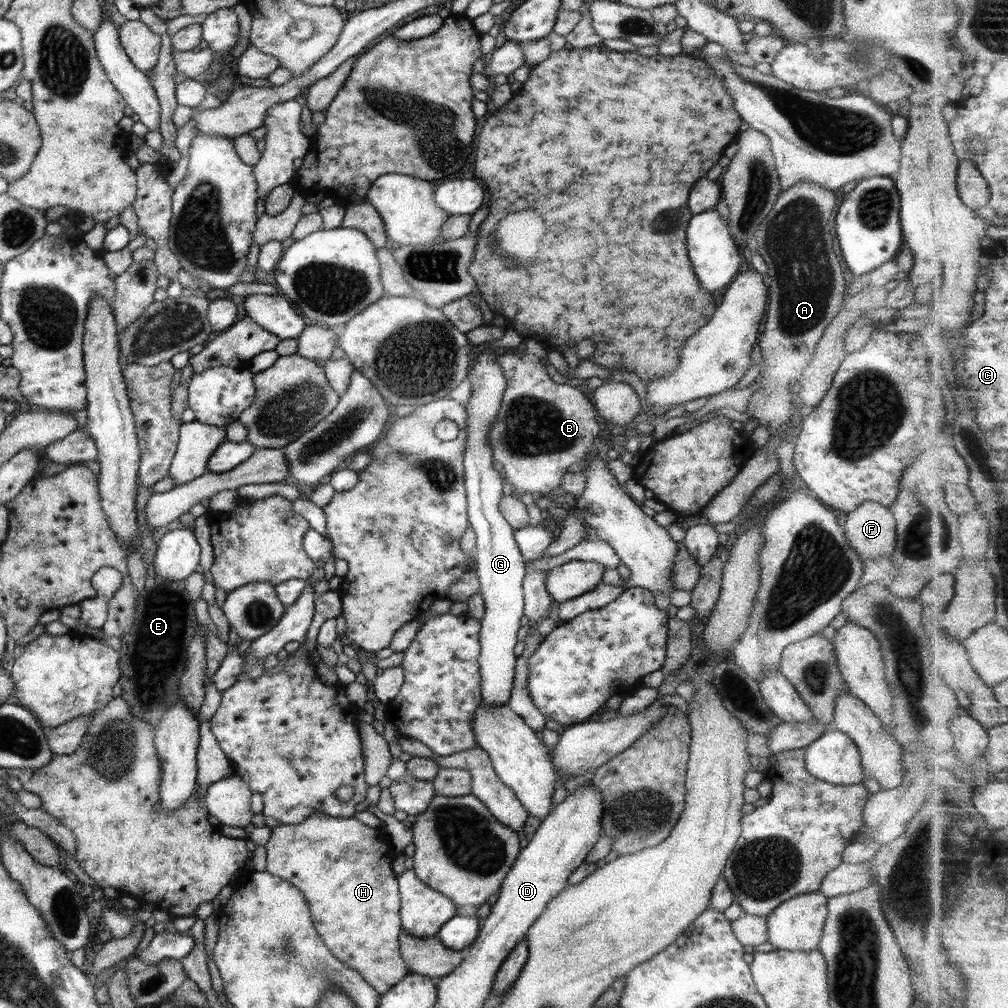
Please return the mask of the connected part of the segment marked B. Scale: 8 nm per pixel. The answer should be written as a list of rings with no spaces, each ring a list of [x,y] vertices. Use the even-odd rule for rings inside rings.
[[[527,339],[527,348],[524,356],[517,356],[514,352],[499,352],[497,360],[506,379],[506,388],[503,392],[498,414],[491,422],[487,432],[487,443],[492,451],[493,461],[502,464],[504,480],[508,480],[515,488],[514,498],[520,500],[524,492],[536,496],[553,497],[553,492],[561,486],[562,477],[568,473],[572,464],[586,460],[591,449],[599,444],[600,424],[598,423],[597,409],[593,401],[568,383],[559,384],[548,375],[542,360],[547,357],[549,350],[536,340]]]

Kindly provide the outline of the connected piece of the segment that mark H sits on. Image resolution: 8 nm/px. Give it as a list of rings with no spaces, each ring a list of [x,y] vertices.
[[[315,812],[300,824],[283,825],[271,832],[272,836],[265,844],[266,870],[291,882],[304,895],[315,929],[328,950],[340,962],[359,972],[378,994],[388,992],[410,973],[410,969],[399,949],[399,936],[403,926],[398,876],[392,871],[396,850],[387,841],[384,829],[364,826],[354,817],[333,817],[323,812]]]

